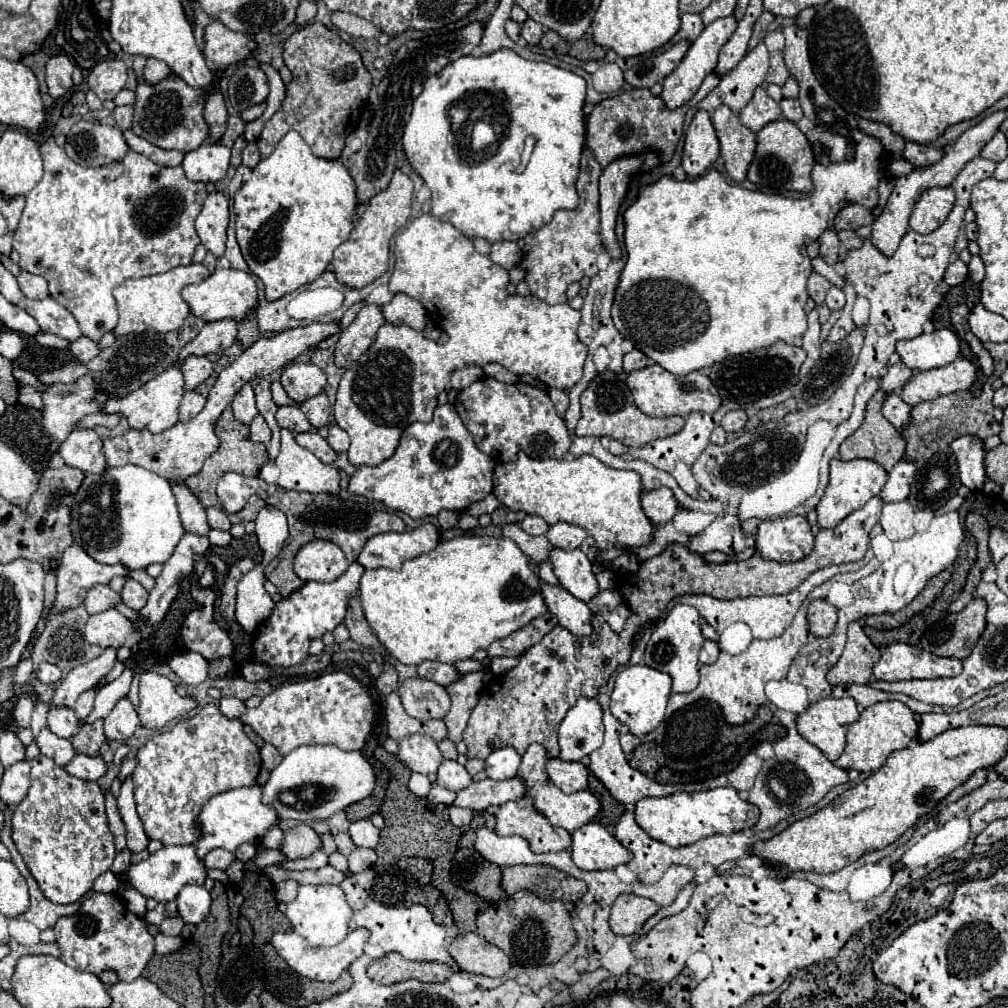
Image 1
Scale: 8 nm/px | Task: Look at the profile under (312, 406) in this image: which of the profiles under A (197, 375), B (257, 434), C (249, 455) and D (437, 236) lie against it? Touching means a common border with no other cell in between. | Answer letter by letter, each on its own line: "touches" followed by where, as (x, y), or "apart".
A: apart
B: apart
C: apart
D: touches (331, 412)

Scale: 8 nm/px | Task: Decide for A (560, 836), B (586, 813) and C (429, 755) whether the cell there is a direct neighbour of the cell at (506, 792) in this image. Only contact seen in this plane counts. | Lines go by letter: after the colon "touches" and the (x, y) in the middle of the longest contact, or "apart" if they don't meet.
A: touches (511, 800)
B: touches (522, 784)
C: apart

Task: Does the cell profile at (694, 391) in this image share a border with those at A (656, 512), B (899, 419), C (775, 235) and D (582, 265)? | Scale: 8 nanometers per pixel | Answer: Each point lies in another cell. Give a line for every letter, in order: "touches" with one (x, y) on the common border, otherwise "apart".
A: apart
B: apart
C: touches (677, 374)
D: apart

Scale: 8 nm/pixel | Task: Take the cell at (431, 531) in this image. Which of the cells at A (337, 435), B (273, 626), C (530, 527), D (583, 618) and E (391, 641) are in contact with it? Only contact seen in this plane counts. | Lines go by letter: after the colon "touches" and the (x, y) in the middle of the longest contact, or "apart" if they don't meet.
A: apart
B: touches (361, 565)
C: apart
D: apart
E: touches (404, 561)

